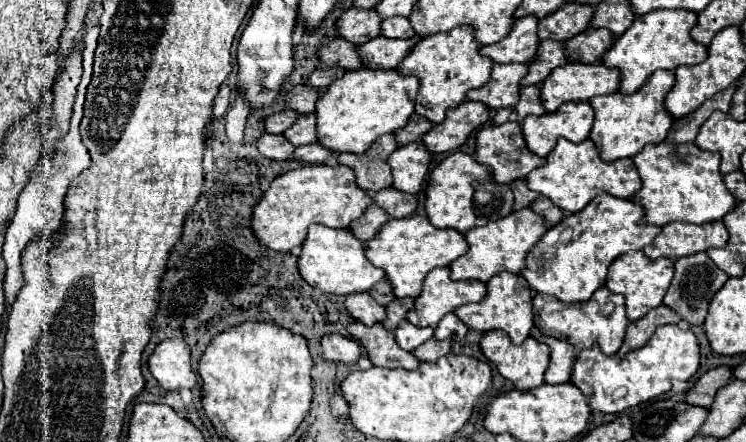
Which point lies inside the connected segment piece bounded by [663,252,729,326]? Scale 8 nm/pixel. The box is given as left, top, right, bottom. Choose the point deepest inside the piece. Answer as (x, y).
(696, 281)

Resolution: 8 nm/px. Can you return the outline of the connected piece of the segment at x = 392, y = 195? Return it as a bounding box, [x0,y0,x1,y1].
[375,188,417,218]

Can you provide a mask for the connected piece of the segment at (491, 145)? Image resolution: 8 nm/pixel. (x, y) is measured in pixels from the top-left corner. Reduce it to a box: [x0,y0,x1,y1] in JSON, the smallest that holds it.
[477,122,545,184]

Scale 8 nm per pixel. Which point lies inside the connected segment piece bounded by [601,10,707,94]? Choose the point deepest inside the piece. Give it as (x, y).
(661, 40)

